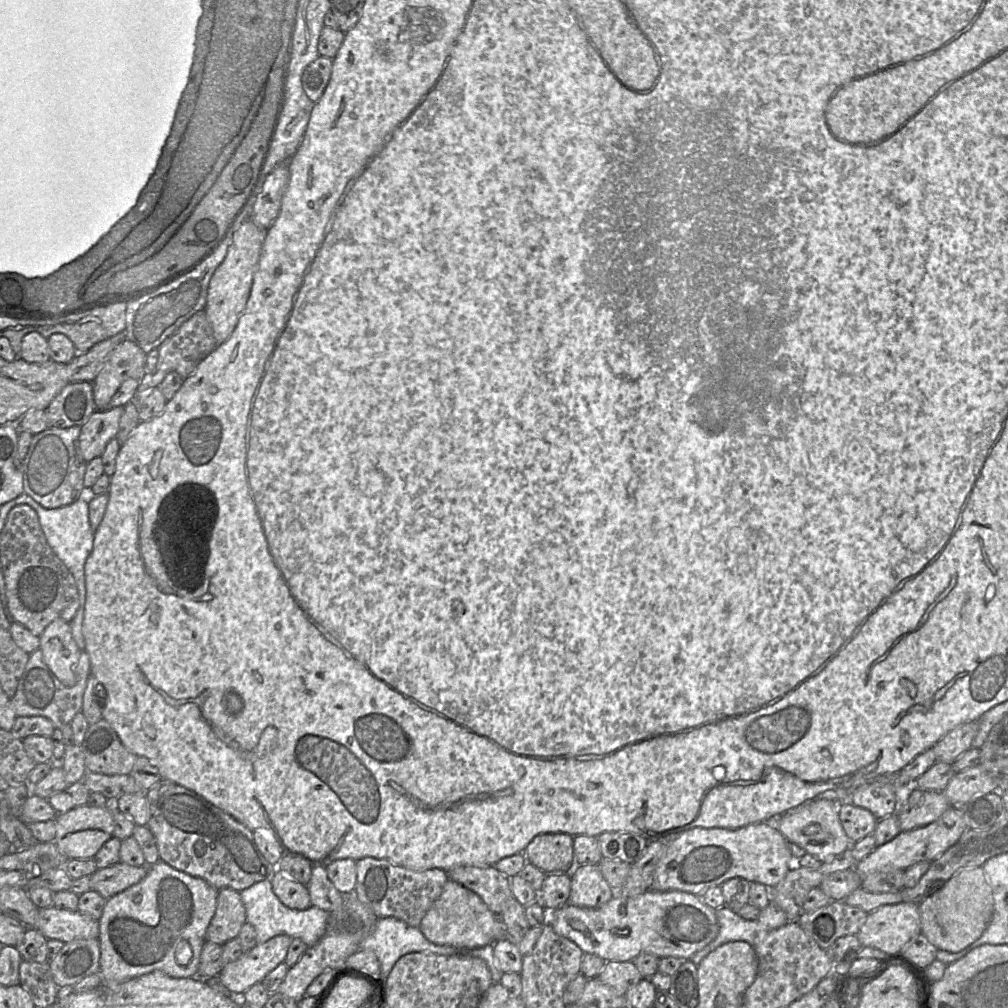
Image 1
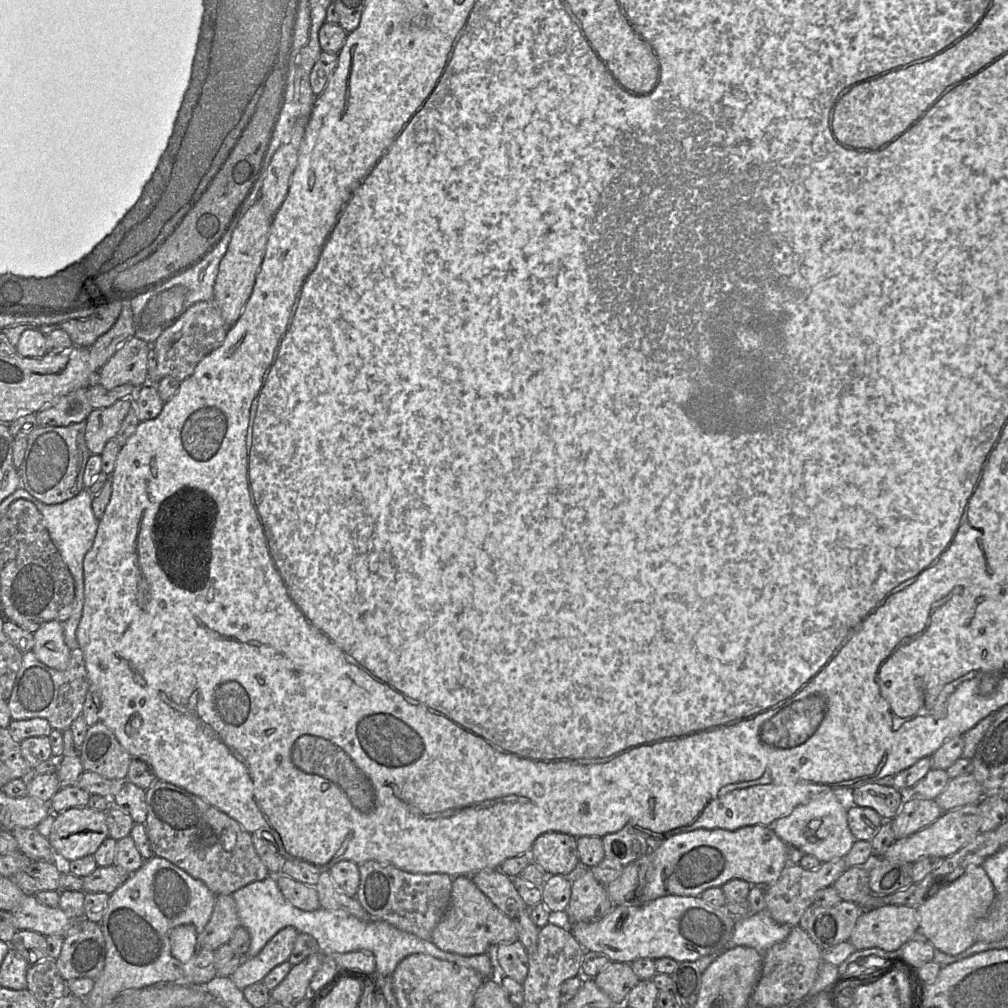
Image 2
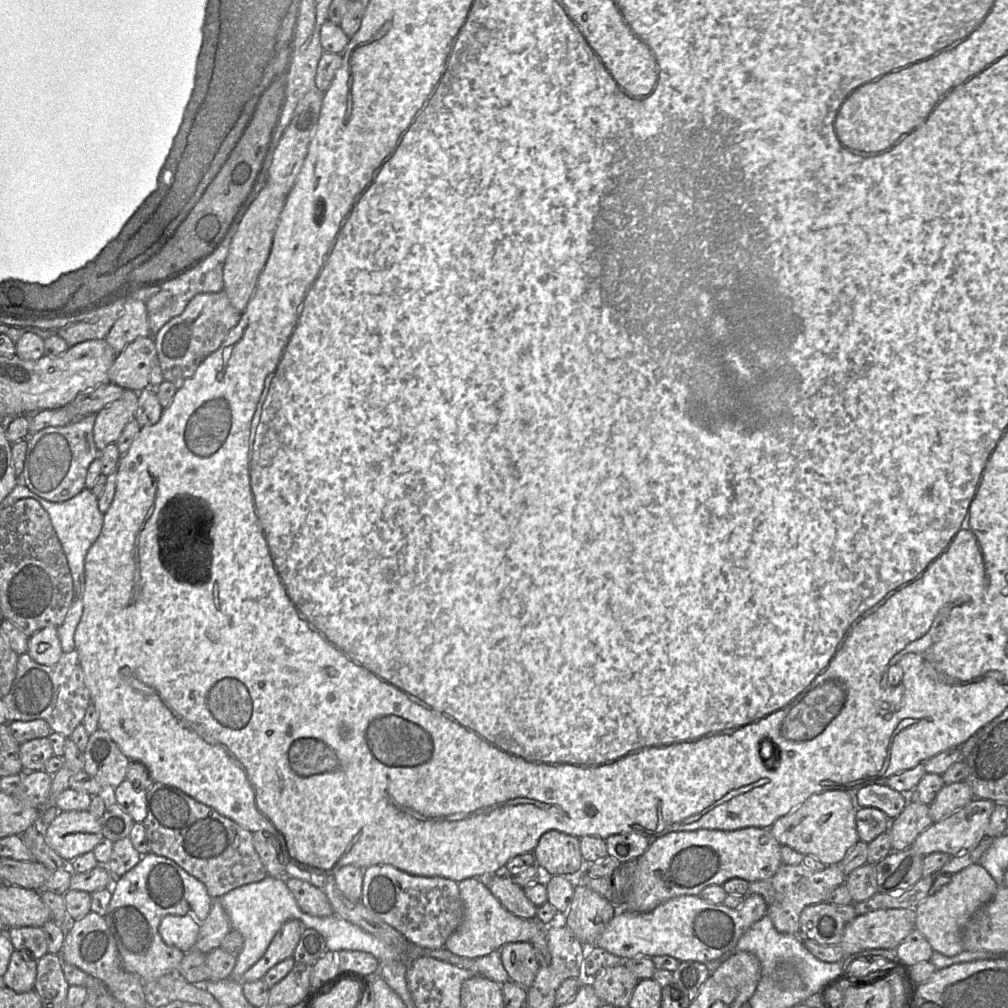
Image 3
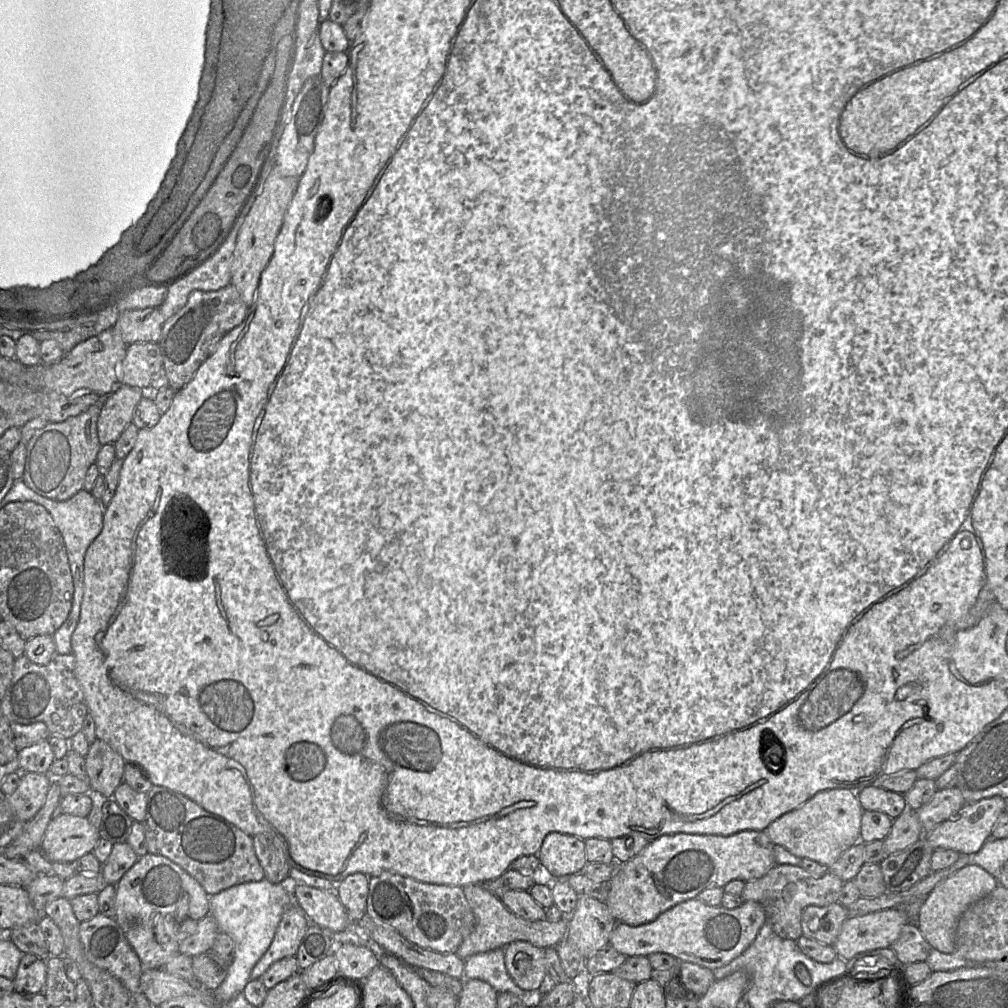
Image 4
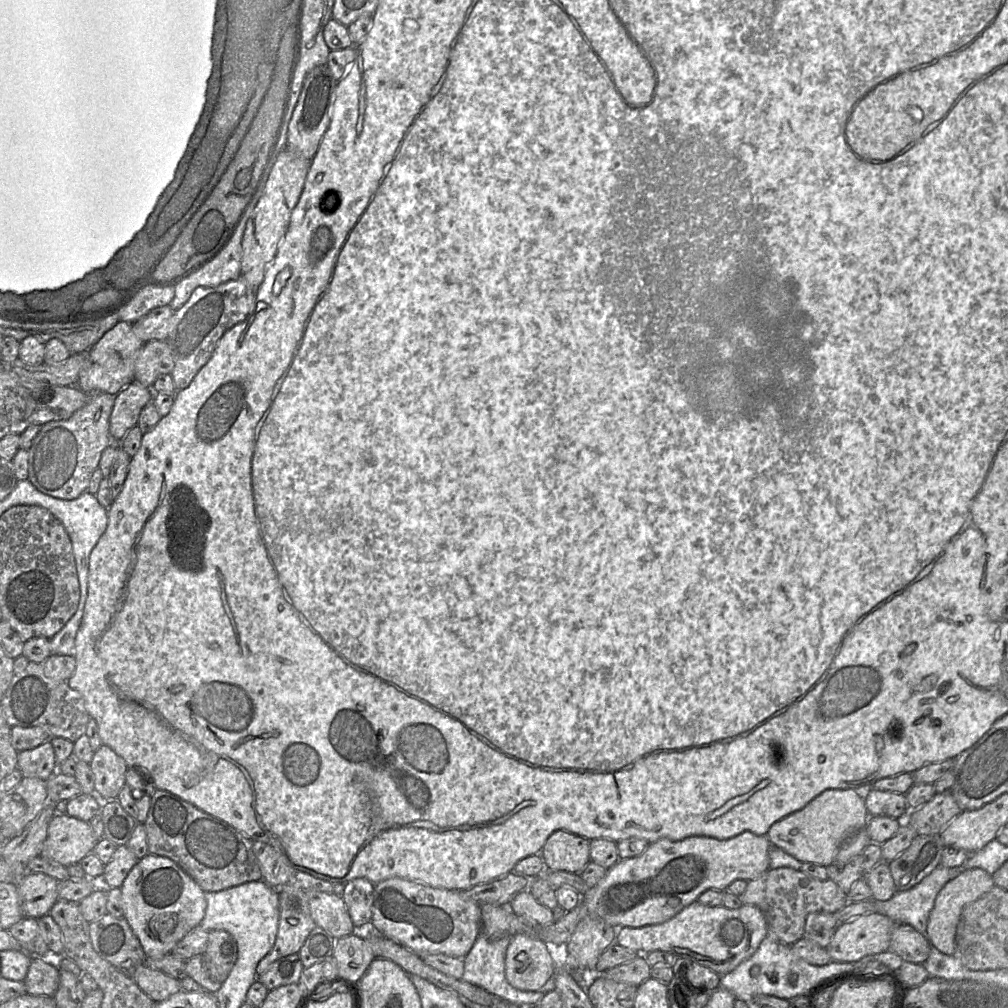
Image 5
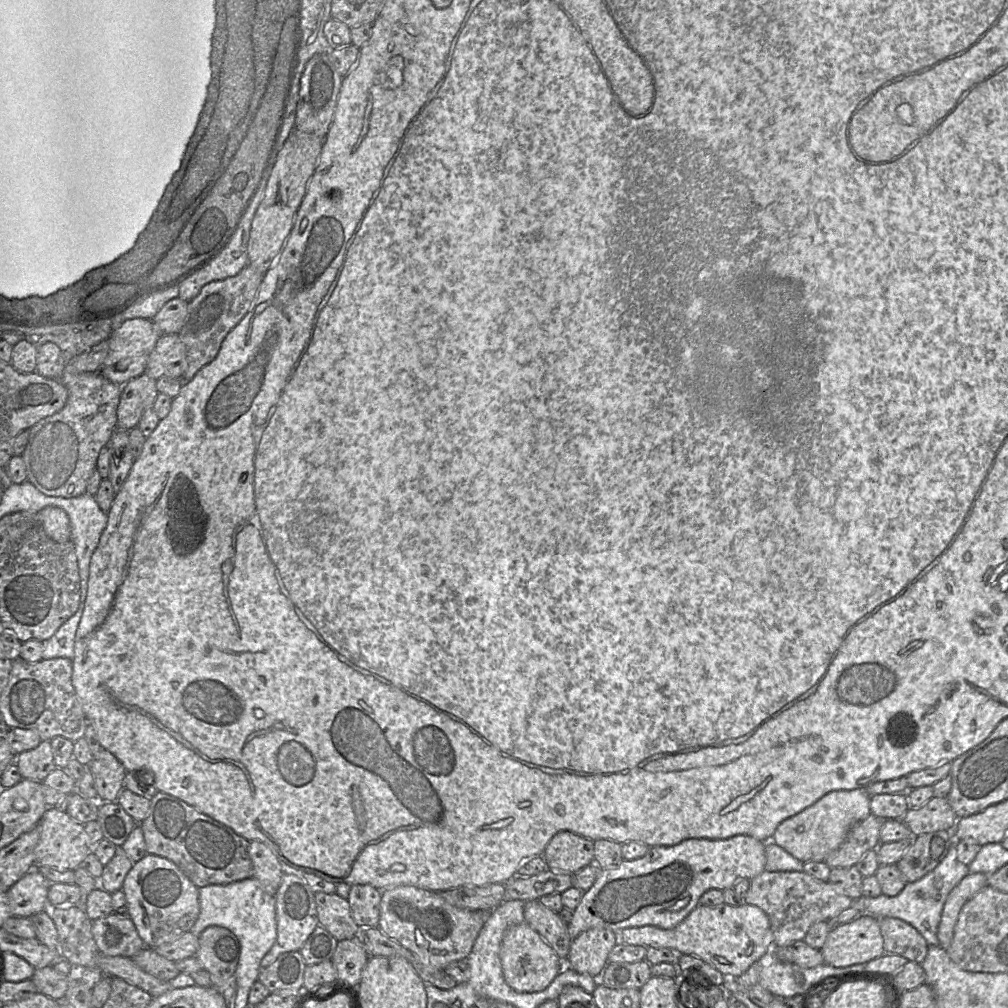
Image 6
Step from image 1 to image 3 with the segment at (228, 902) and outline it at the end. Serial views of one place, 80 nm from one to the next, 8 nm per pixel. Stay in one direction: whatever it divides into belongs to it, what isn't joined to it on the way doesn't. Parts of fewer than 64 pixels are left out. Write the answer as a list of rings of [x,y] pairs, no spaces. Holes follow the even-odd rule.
[[[214,900],[209,915],[200,924],[194,949],[208,954],[221,945],[222,940],[231,930],[229,917],[221,902]]]

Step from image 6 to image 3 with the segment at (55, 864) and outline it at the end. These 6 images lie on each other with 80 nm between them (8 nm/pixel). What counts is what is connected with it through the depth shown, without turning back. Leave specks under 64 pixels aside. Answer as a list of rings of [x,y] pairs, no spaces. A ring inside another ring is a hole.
[[[59,811],[53,821],[43,828],[43,834],[47,845],[67,863],[75,858],[92,852],[104,839],[100,819],[95,818],[86,811]]]

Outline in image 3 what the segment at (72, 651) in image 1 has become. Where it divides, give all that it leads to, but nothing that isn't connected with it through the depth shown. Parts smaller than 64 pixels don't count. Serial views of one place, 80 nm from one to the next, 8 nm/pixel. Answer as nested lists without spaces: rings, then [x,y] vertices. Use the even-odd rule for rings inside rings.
[[[45,627],[29,637],[27,654],[40,665],[52,666],[56,664],[63,654],[57,627]]]

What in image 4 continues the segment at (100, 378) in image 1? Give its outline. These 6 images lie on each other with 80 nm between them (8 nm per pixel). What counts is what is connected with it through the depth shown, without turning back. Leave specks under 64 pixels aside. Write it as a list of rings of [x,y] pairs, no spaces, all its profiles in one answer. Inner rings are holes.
[[[158,343],[127,345],[126,356],[118,369],[119,384],[150,391],[154,375],[162,368],[163,357]]]

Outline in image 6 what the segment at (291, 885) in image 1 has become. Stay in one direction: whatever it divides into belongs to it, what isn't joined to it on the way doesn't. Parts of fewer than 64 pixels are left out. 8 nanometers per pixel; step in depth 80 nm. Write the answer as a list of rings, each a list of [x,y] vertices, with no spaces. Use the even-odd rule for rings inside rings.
[[[315,893],[319,925],[325,928],[337,941],[357,936],[360,927],[355,923],[347,899],[335,894]]]

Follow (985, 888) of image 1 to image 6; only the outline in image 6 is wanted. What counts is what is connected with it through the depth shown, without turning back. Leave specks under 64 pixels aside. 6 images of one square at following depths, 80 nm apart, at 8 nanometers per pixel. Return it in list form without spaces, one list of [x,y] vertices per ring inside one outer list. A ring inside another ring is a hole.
[[[970,872],[951,890],[943,906],[937,930],[941,948],[947,950],[950,947],[954,928],[963,905],[987,885],[986,874]]]

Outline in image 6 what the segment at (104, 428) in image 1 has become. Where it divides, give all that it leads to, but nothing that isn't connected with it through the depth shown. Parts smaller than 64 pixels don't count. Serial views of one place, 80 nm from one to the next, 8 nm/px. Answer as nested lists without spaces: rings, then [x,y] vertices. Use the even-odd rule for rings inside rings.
[[[145,373],[125,383],[117,409],[117,429],[130,431],[137,427],[143,413],[153,407],[158,393],[156,380]]]

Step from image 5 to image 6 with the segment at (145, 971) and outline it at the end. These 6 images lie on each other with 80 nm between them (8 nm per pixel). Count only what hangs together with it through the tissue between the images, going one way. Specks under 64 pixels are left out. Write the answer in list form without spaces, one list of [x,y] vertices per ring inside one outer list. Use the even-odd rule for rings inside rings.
[[[99,955],[99,968],[104,976],[118,977],[144,990],[153,998],[173,989],[169,982],[164,982],[139,968],[131,958]]]

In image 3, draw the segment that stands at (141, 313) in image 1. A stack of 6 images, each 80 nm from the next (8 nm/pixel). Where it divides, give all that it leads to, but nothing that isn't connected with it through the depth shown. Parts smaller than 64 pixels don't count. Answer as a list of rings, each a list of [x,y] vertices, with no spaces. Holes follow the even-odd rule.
[[[243,205],[239,209],[224,240],[211,255],[177,274],[172,280],[159,287],[159,291],[145,302],[152,335],[155,335],[172,318],[181,314],[190,300],[197,294],[223,291],[223,269],[229,253],[231,241],[239,222],[249,206],[250,205]]]

